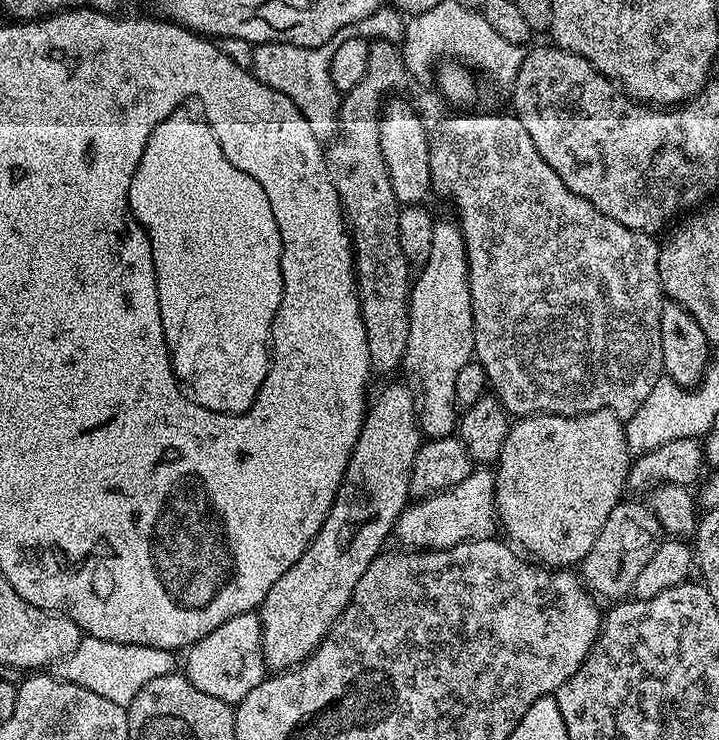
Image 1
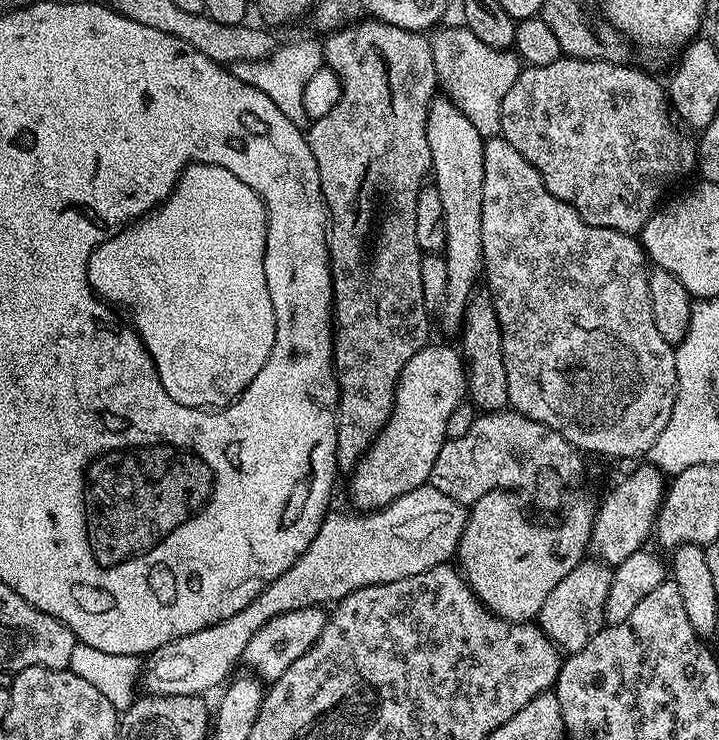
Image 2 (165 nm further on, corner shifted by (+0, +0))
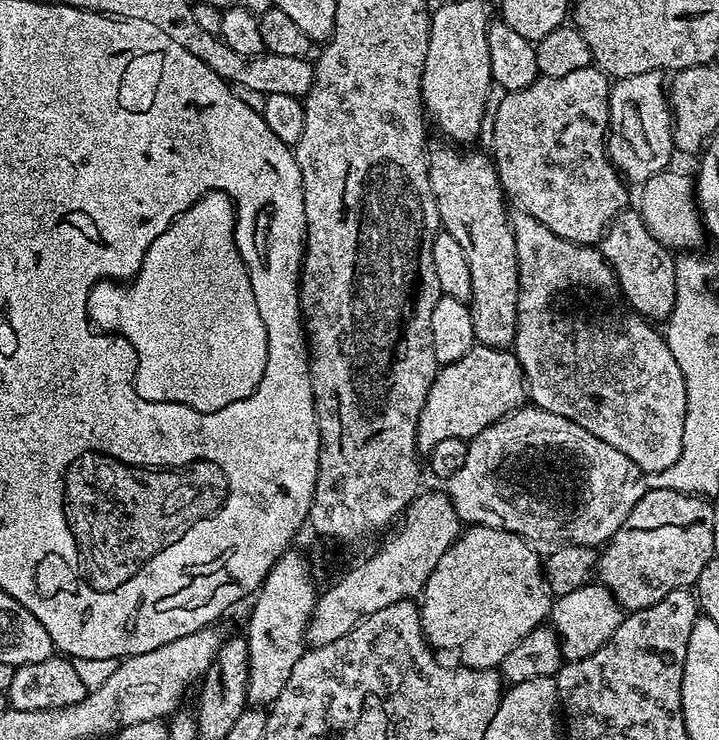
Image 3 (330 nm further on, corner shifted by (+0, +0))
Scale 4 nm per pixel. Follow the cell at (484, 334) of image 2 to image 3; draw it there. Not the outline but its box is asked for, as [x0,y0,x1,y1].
[428,146,520,350]

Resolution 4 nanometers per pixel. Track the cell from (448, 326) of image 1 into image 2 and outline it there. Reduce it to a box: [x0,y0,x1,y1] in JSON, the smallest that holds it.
[426,95,484,332]

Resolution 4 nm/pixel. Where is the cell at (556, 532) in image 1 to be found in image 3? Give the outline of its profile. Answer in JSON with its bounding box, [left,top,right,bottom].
[418,524,554,668]

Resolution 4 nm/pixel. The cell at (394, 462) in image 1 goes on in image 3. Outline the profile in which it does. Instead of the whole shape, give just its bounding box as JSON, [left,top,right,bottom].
[416,343,525,454]

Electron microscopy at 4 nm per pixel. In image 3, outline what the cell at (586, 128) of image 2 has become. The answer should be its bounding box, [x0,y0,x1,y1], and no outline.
[490,66,629,245]

